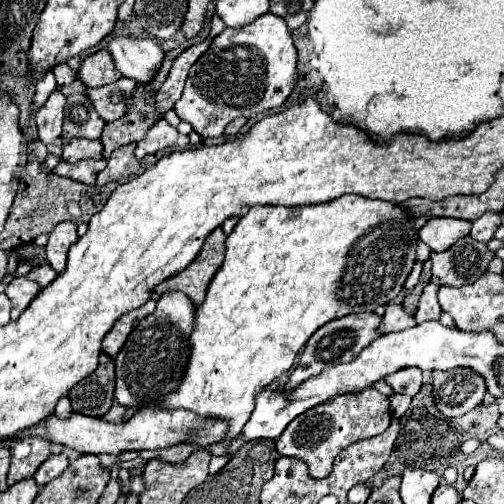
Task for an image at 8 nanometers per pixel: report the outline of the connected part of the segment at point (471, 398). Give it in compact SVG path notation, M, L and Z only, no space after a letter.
M453 368L447 372L433 372L435 404L449 418L459 418L481 404L487 386L485 380L471 368Z

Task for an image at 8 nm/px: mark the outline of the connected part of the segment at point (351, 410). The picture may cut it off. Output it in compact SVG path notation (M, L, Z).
M375 388L363 390L363 394L351 394L351 398L339 398L339 402L329 402L323 406L311 408L307 414L301 414L287 426L287 430L277 438L277 452L281 456L301 458L309 464L311 478L325 478L331 474L335 456L353 442L373 438L387 430L391 424L389 398L379 394Z

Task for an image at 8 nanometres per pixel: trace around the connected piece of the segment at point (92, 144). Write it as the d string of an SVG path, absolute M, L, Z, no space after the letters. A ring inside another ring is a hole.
M71 138L63 140L63 154L61 158L67 162L79 162L85 158L101 158L101 140L87 140L87 138Z

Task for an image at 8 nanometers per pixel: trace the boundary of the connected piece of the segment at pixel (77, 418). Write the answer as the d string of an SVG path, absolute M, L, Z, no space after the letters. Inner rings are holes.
M141 408L127 422L113 424L103 418L91 418L73 414L69 420L59 420L55 414L45 420L45 428L49 432L49 440L69 446L81 454L121 454L127 450L161 450L171 448L181 442L193 446L211 446L225 438L229 424L219 418L203 418L191 410L183 408Z

